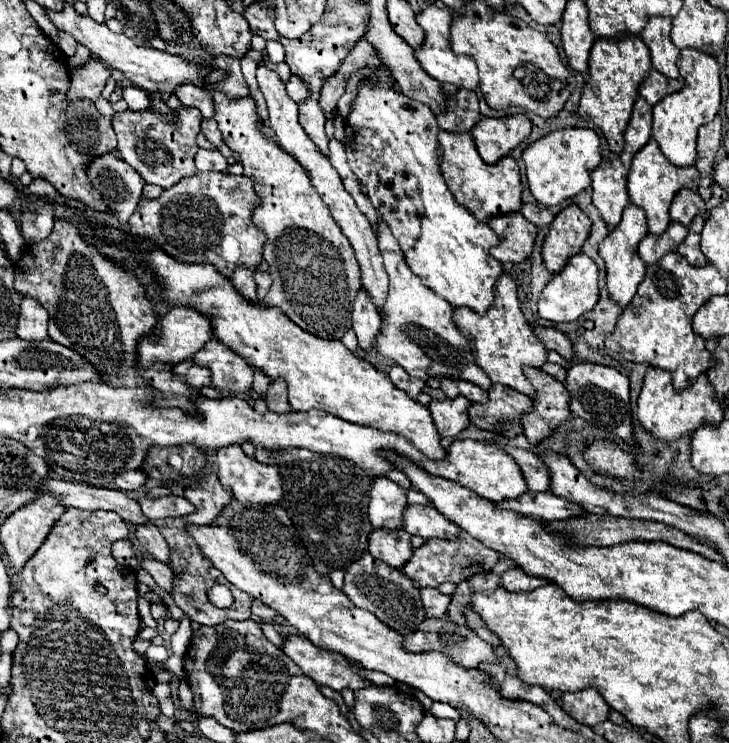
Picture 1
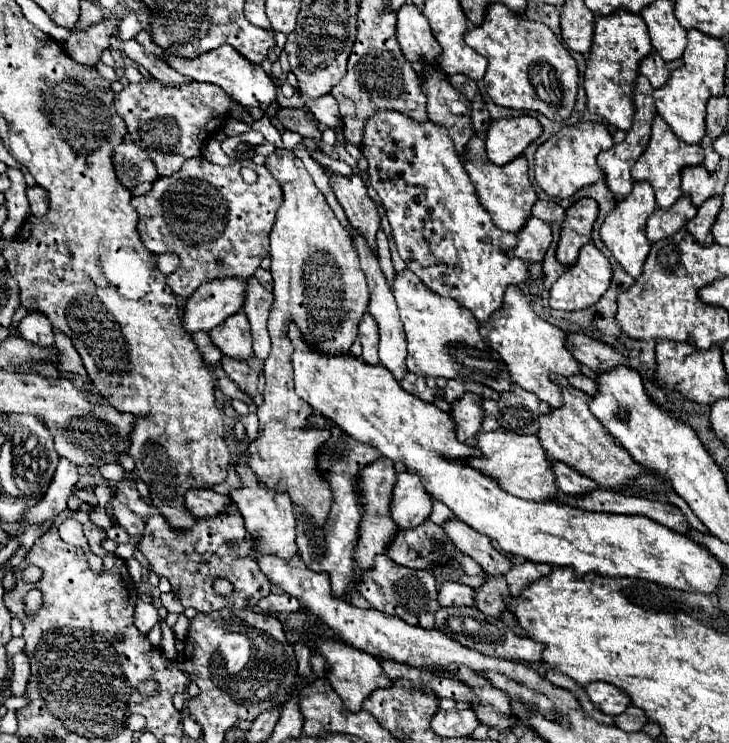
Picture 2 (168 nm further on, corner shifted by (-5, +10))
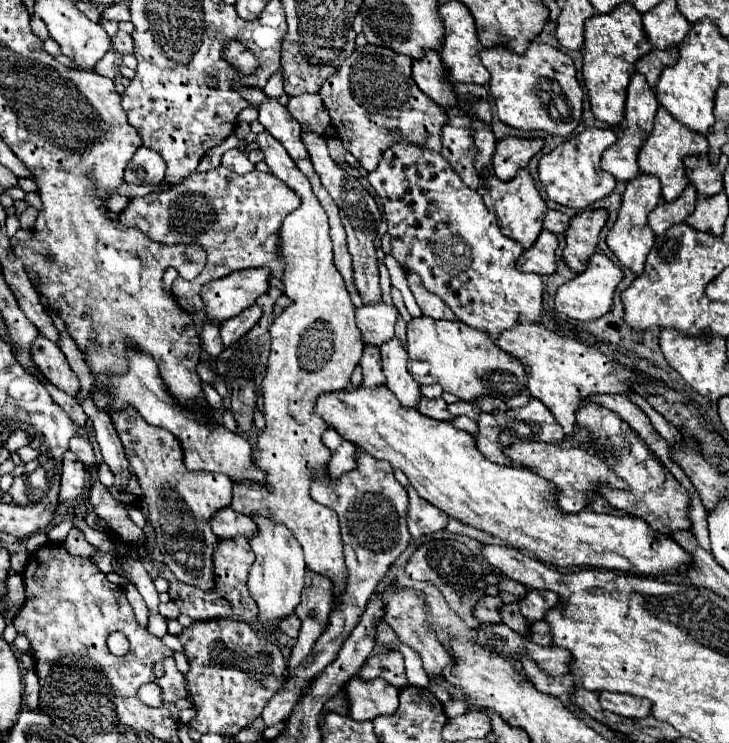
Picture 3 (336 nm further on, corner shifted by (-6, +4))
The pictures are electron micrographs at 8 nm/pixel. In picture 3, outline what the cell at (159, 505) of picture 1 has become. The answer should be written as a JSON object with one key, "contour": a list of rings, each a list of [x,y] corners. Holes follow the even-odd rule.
{"contour":[[[230,506],[220,508],[210,518],[210,526],[218,538],[236,538],[236,536],[248,538],[256,530],[256,524],[252,522],[252,518],[240,512],[234,512]]]}

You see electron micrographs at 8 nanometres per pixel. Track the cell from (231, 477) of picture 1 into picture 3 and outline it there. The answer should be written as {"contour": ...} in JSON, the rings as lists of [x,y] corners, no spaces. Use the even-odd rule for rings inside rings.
{"contour":[[[250,514],[250,518],[256,522],[258,530],[250,536],[250,546],[256,554],[256,562],[250,568],[248,584],[250,594],[254,594],[254,600],[260,608],[260,622],[270,628],[276,626],[278,618],[294,612],[294,608],[298,606],[300,592],[304,586],[306,562],[302,556],[302,546],[286,524],[278,524],[262,514]]]}

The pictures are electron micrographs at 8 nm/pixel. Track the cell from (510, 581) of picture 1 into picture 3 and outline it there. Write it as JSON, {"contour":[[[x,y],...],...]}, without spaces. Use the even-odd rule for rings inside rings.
{"contour":[[[528,590],[524,598],[518,600],[520,612],[528,622],[542,620],[544,612],[558,602],[558,594],[548,592],[548,590]]]}

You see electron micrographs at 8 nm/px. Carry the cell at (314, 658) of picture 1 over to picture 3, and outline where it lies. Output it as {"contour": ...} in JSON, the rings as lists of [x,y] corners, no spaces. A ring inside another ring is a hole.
{"contour":[[[350,678],[344,686],[350,716],[358,722],[374,720],[380,714],[394,714],[398,710],[398,688],[382,678],[362,680]]]}

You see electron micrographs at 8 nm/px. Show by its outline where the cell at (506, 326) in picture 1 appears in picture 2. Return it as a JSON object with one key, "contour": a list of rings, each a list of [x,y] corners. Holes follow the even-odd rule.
{"contour":[[[517,286],[507,288],[505,306],[495,312],[495,322],[481,324],[481,338],[493,350],[497,350],[501,354],[515,384],[519,384],[521,388],[525,388],[529,392],[535,392],[541,400],[545,400],[553,408],[563,406],[561,388],[551,380],[551,376],[555,374],[555,376],[569,378],[573,374],[581,374],[579,362],[573,358],[573,354],[565,346],[567,334],[561,328],[541,320],[531,310],[523,292]]]}

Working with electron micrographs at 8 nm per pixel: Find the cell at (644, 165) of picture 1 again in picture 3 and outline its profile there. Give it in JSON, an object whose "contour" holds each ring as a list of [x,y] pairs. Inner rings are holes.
{"contour":[[[662,106],[658,108],[656,120],[654,120],[654,130],[644,142],[640,156],[638,156],[638,168],[640,174],[650,174],[656,176],[662,182],[662,200],[670,202],[676,200],[684,188],[688,186],[686,172],[684,172],[684,158],[686,156],[704,156],[708,154],[708,142],[704,136],[698,136],[696,132],[690,132],[688,128],[682,128]]]}

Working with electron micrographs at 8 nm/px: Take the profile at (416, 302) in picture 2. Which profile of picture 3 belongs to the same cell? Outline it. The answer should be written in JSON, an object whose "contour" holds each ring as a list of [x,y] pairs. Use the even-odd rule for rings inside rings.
{"contour":[[[418,316],[418,318],[412,318],[412,320],[408,322],[408,326],[406,326],[406,342],[408,342],[408,346],[406,346],[406,348],[408,348],[408,370],[410,370],[412,378],[414,378],[418,384],[436,384],[436,382],[440,382],[440,386],[442,386],[446,392],[456,394],[460,400],[472,400],[474,396],[494,396],[494,398],[502,398],[510,408],[522,408],[522,406],[526,406],[528,400],[530,400],[530,392],[528,392],[528,396],[526,396],[526,370],[524,370],[524,366],[522,366],[516,358],[512,358],[510,354],[502,352],[502,350],[492,342],[492,338],[486,336],[486,332],[482,332],[482,330],[470,328],[470,326],[466,326],[464,322],[432,320],[432,318],[428,318],[428,316]]]}

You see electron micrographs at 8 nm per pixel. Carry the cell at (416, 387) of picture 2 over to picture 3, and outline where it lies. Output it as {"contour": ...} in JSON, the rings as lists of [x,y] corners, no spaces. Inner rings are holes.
{"contour":[[[420,396],[420,402],[418,402],[418,412],[434,418],[434,420],[452,420],[454,416],[450,416],[448,412],[448,404],[442,400],[442,398],[436,398],[436,400],[428,400],[424,396]]]}

